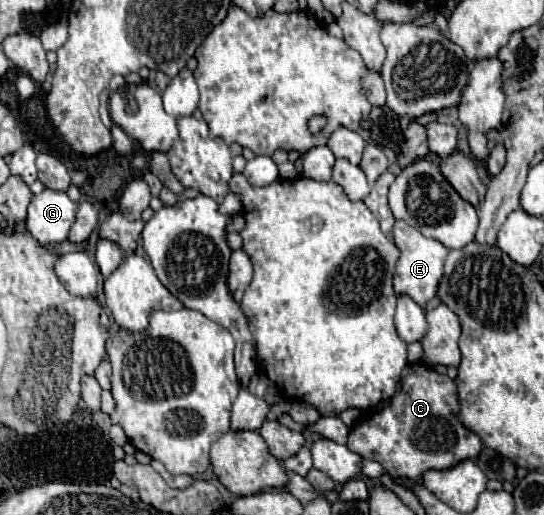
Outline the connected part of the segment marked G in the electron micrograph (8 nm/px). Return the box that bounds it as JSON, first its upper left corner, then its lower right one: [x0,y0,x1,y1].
[27,188,77,244]

